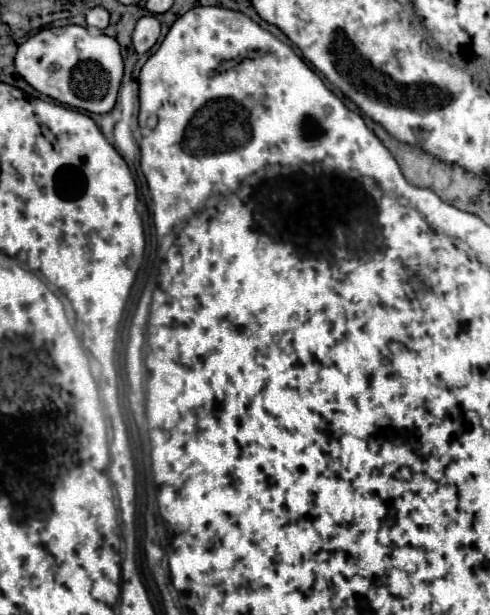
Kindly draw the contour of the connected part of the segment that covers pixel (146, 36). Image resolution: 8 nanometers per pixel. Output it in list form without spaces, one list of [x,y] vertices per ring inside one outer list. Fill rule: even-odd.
[[[142,17],[136,23],[132,41],[134,41],[134,49],[136,53],[146,53],[148,49],[152,49],[152,45],[158,41],[160,37],[160,21],[156,17]]]

